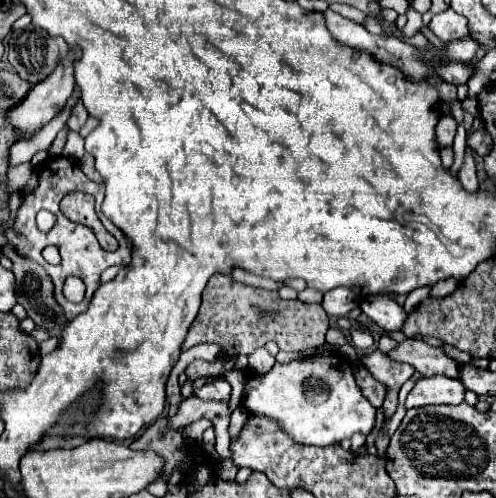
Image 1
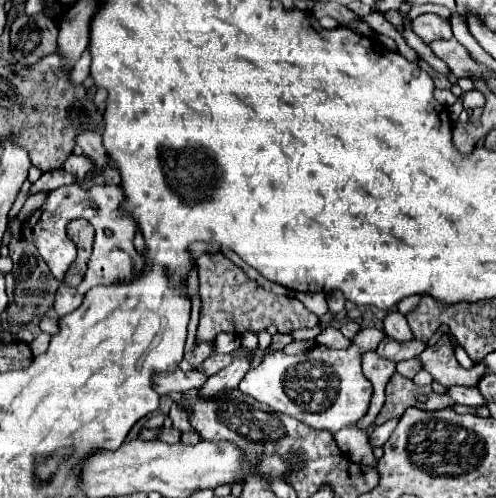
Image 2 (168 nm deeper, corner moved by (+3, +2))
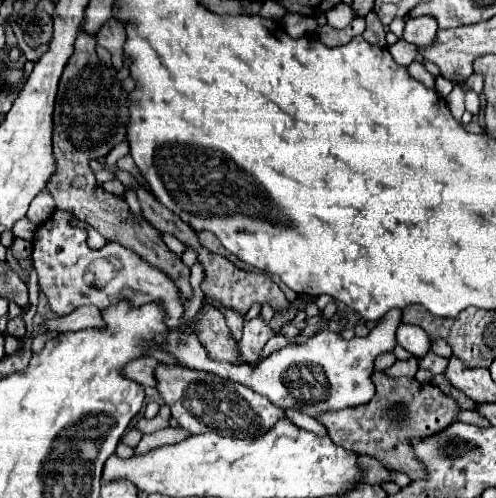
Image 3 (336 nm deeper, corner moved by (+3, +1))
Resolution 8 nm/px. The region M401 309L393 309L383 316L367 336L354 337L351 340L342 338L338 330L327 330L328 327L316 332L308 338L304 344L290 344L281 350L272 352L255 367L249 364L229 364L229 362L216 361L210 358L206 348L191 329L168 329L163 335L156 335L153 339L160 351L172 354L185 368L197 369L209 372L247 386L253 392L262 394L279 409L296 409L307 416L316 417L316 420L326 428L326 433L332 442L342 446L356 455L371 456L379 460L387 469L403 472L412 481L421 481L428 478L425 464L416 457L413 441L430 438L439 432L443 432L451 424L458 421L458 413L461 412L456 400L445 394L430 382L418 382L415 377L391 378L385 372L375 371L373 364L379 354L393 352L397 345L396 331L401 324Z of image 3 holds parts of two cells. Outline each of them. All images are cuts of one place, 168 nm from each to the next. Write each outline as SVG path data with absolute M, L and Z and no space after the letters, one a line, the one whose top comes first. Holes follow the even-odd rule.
M401 309L390 310L367 336L354 337L351 340L342 338L336 329L332 332L324 327L304 344L290 344L276 350L255 367L244 363L233 365L213 360L191 329L168 329L163 335L156 335L153 342L160 351L172 354L185 368L209 372L225 380L238 382L253 392L262 394L279 409L296 409L307 416L315 417L324 411L360 406L372 399L374 387L371 376L375 371L375 358L379 354L393 352L397 345L396 331L401 319Z
M385 372L371 376L374 393L368 403L342 410L324 411L316 420L326 428L332 442L356 455L371 456L387 469L403 472L412 481L428 478L425 464L416 457L413 441L430 438L458 421L461 412L456 400L430 382L418 382L415 377L391 378Z

